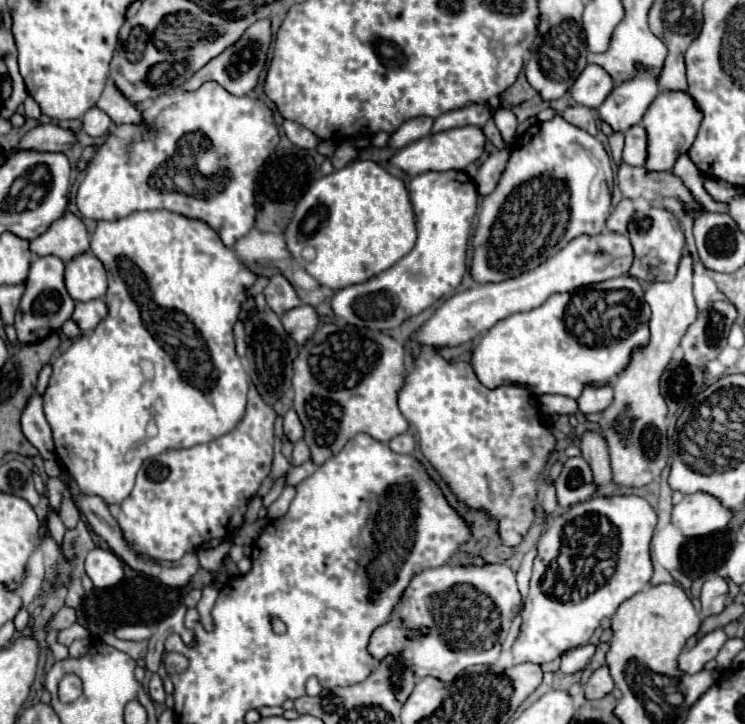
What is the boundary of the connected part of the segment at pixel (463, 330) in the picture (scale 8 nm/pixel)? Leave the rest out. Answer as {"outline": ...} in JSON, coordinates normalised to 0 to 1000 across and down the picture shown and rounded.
{"outline":[[[811,319],[805,325],[779,325],[768,330],[768,336],[762,336],[757,344],[752,344],[746,352],[741,352],[741,358],[733,358],[730,363],[725,363],[725,369],[717,369],[714,374],[706,374],[693,385],[679,385],[677,391],[642,391],[634,399],[607,407],[566,449],[561,460],[561,474],[601,479],[634,471],[650,457],[655,457],[660,449],[666,449],[666,443],[687,432],[719,427],[744,405],[757,405],[779,394],[792,394],[840,380],[848,366],[848,358],[848,338],[840,325],[821,319]]]}

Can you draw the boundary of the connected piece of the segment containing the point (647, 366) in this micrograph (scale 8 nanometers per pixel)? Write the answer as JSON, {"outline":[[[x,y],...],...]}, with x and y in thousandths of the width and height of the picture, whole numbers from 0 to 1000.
{"outline":[[[923,347],[913,360],[910,377],[902,388],[875,391],[864,405],[867,419],[875,424],[872,474],[848,490],[846,504],[827,521],[824,557],[805,573],[787,573],[792,581],[805,584],[805,595],[816,609],[821,664],[832,673],[864,673],[886,659],[897,640],[894,609],[894,557],[886,546],[886,521],[918,465],[921,454],[934,441],[934,419],[929,410],[929,358]]]}

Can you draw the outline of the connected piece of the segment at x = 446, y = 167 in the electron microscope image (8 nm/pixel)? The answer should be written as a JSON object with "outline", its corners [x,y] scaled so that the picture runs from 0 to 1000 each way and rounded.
{"outline":[[[644,175],[601,178],[601,181],[593,181],[593,184],[577,184],[577,186],[556,195],[550,200],[545,200],[534,211],[529,211],[521,225],[523,225],[523,231],[540,233],[550,244],[564,242],[569,236],[604,236],[604,233],[623,236],[631,225],[636,225],[647,214],[650,198],[652,198],[652,189],[650,189]]]}

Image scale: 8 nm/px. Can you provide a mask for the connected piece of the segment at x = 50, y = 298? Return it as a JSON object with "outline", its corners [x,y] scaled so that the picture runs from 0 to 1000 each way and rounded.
{"outline":[[[72,352],[51,355],[43,360],[40,377],[38,377],[38,394],[30,407],[30,416],[27,416],[27,424],[21,432],[21,446],[19,446],[27,474],[48,474],[48,471],[64,465],[67,460],[78,457],[89,441],[97,438],[102,419],[89,402],[86,372],[89,372],[86,363],[81,358],[75,358]]]}

